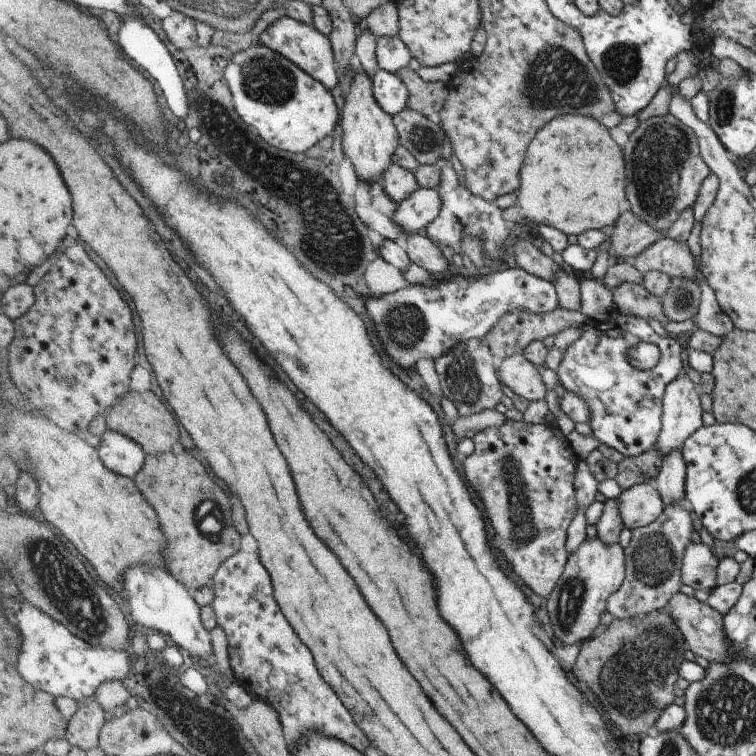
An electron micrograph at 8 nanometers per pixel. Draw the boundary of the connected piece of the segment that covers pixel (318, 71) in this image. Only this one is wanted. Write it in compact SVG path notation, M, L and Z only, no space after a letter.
M285 14L285 16L271 23L259 35L259 44L261 47L267 47L273 52L287 57L291 62L299 65L305 72L310 73L311 76L314 76L329 88L337 86L339 68L334 53L334 45L330 36L321 32L314 24L305 24L303 21Z

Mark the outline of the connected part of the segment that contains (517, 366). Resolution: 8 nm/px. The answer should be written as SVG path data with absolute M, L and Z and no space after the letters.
M524 354L498 362L498 377L502 384L530 402L541 400L547 394L541 371Z

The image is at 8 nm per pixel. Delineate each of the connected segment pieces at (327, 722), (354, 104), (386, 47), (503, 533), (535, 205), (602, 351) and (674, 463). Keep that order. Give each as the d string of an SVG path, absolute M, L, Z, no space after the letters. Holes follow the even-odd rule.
M239 551L222 564L212 582L216 592L212 605L218 616L218 626L225 629L229 639L230 657L237 682L245 687L256 700L265 701L277 709L286 734L288 748L293 755L296 754L298 742L311 731L319 731L324 735L343 739L362 753L365 752L369 746L369 738L355 724L355 718L351 716L347 706L339 700L339 696L333 692L333 688L321 678L311 650L303 644L299 634L287 622L286 614L276 599L274 581L271 580L269 569L261 560L261 556L255 552L249 554L249 552Z
M365 71L355 73L346 96L342 148L354 165L357 176L366 181L381 182L382 174L393 163L395 151L401 145L398 125L393 115L378 103L374 95L373 78Z
M400 35L379 37L376 55L379 66L393 74L398 74L402 68L408 67L414 57Z
M508 419L500 427L479 431L473 442L474 451L463 462L463 468L469 484L475 488L475 492L481 496L485 504L493 532L499 540L499 550L511 562L513 572L519 578L523 578L523 582L531 590L548 599L566 571L570 557L567 548L568 531L578 515L575 484L575 470L578 470L578 464L575 462L575 452L571 450L559 427L549 428L545 424L531 424L524 419Z
M567 114L555 118L539 140L531 144L522 166L522 186L517 204L503 216L514 223L529 219L539 226L548 224L565 234L580 236L593 229L614 225L630 204L625 196L625 158L611 130L589 116Z
M613 307L611 318L607 322L598 324L587 322L581 337L566 348L556 370L557 380L566 391L580 396L589 405L592 414L589 424L594 437L601 443L616 448L627 458L639 457L656 446L662 431L664 396L667 387L684 372L685 365L681 354L683 354L681 344L671 334L661 338L646 320L624 315ZM640 342L651 343L660 348L661 358L657 366L650 371L627 368L625 356L629 355Z
M676 449L664 464L656 478L658 491L662 493L664 505L681 505L686 498L687 463L681 449Z

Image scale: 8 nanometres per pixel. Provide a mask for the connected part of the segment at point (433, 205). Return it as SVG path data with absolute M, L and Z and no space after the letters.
M419 187L408 199L398 203L393 220L407 233L425 232L428 224L439 216L441 207L437 189Z

